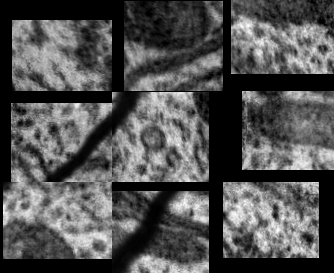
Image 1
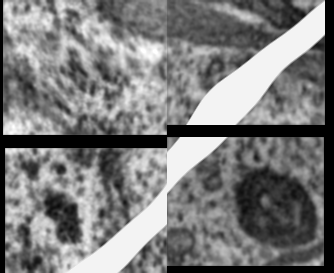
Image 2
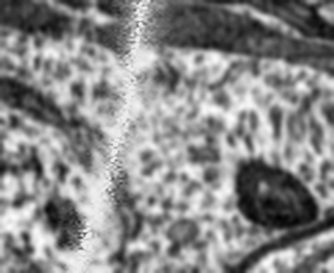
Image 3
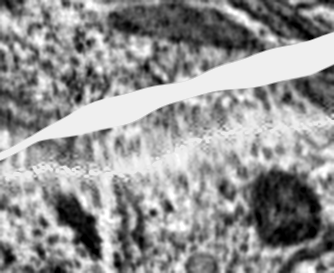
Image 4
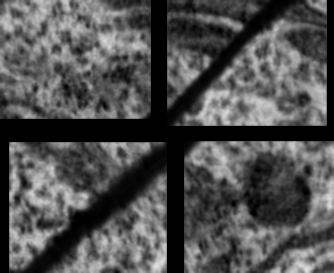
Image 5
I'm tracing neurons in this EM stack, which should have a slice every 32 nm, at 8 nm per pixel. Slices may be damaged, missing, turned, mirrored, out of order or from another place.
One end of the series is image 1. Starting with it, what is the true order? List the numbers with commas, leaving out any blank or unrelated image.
1, 3, 2, 4, 5

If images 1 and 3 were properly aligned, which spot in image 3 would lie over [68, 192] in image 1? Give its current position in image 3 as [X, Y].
[294, 115]

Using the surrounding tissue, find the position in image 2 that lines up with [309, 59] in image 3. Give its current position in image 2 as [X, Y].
[305, 73]

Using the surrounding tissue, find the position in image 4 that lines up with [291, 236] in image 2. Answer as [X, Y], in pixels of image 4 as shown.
[300, 236]

